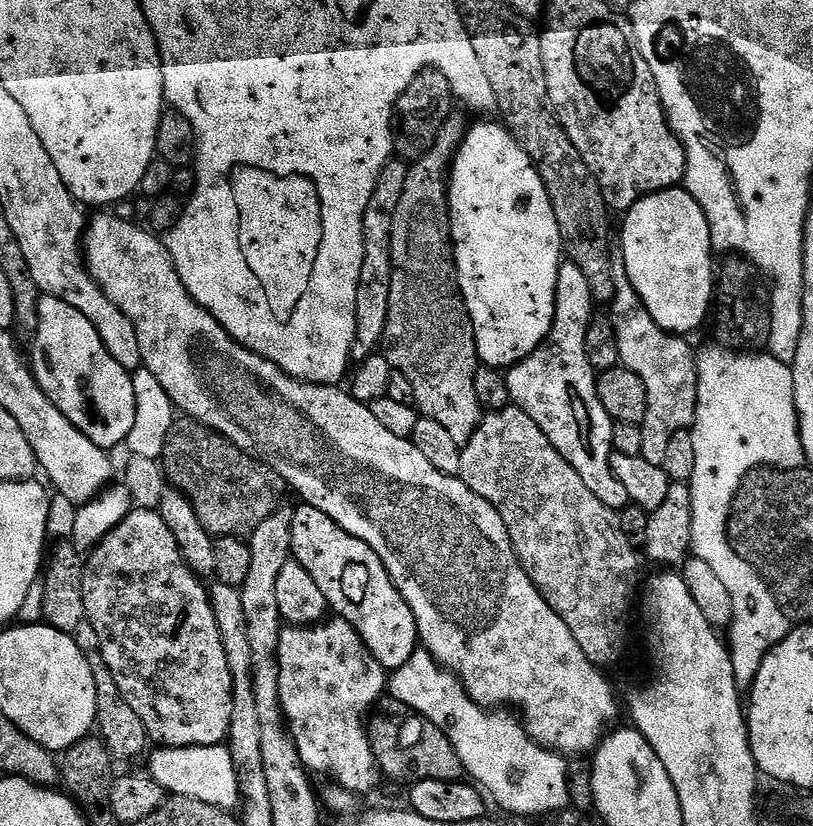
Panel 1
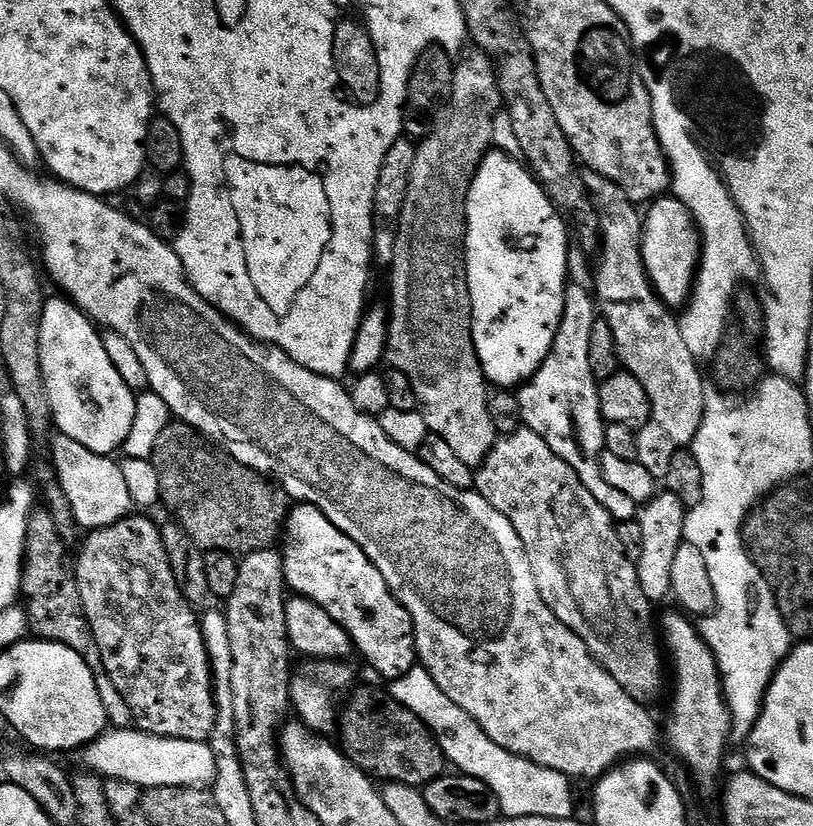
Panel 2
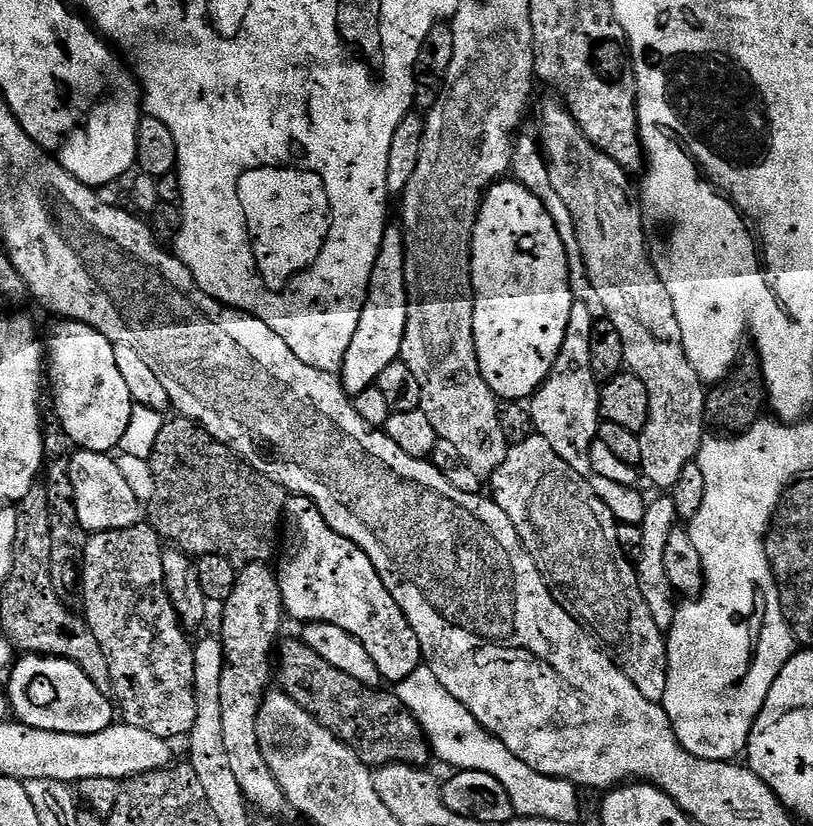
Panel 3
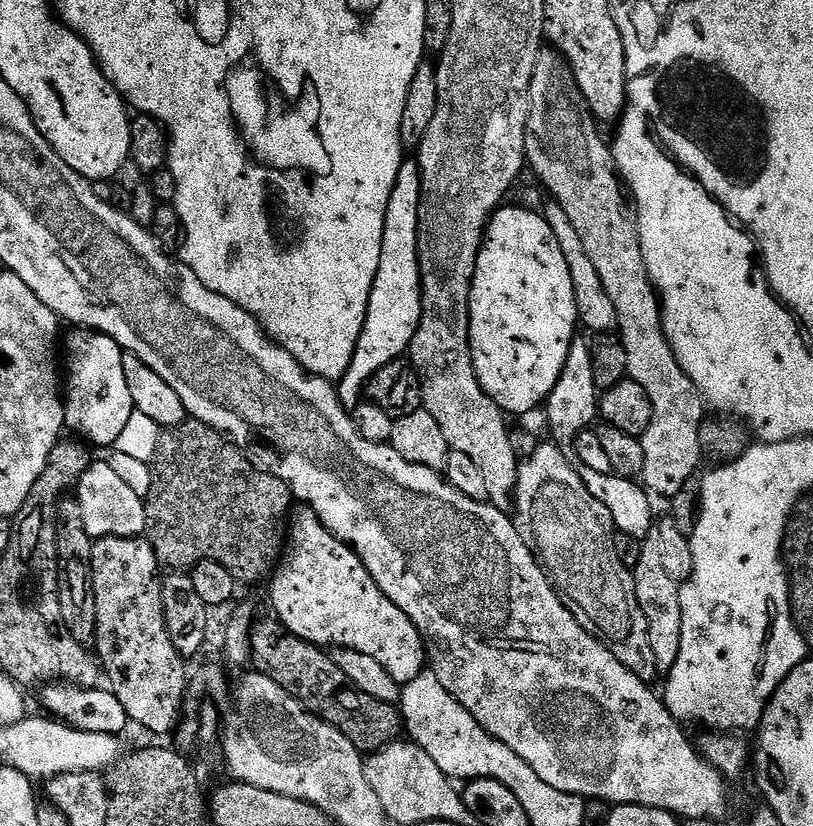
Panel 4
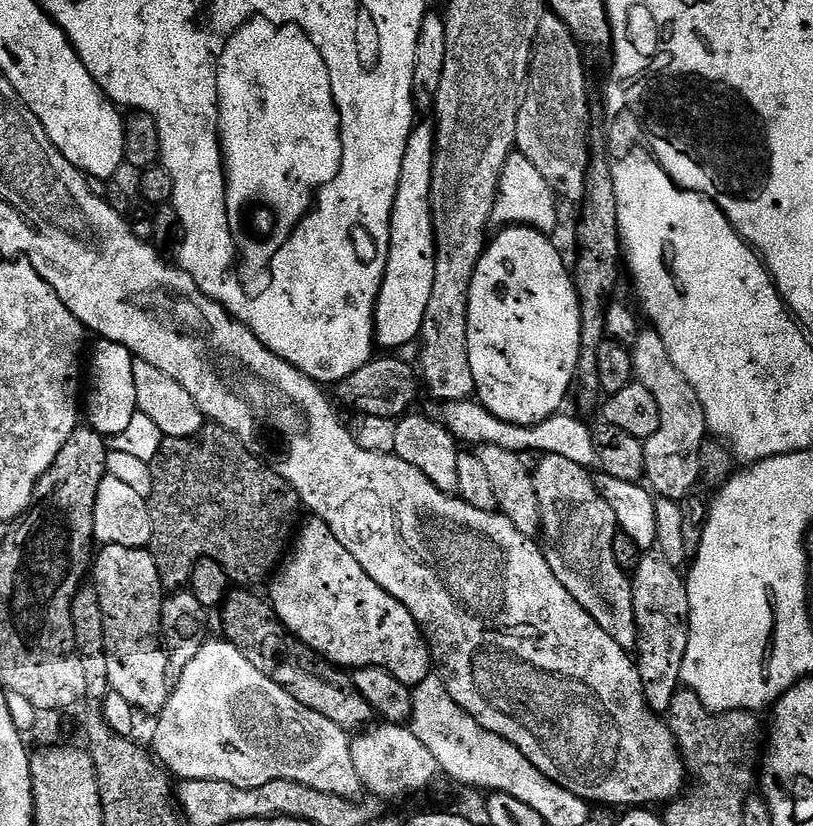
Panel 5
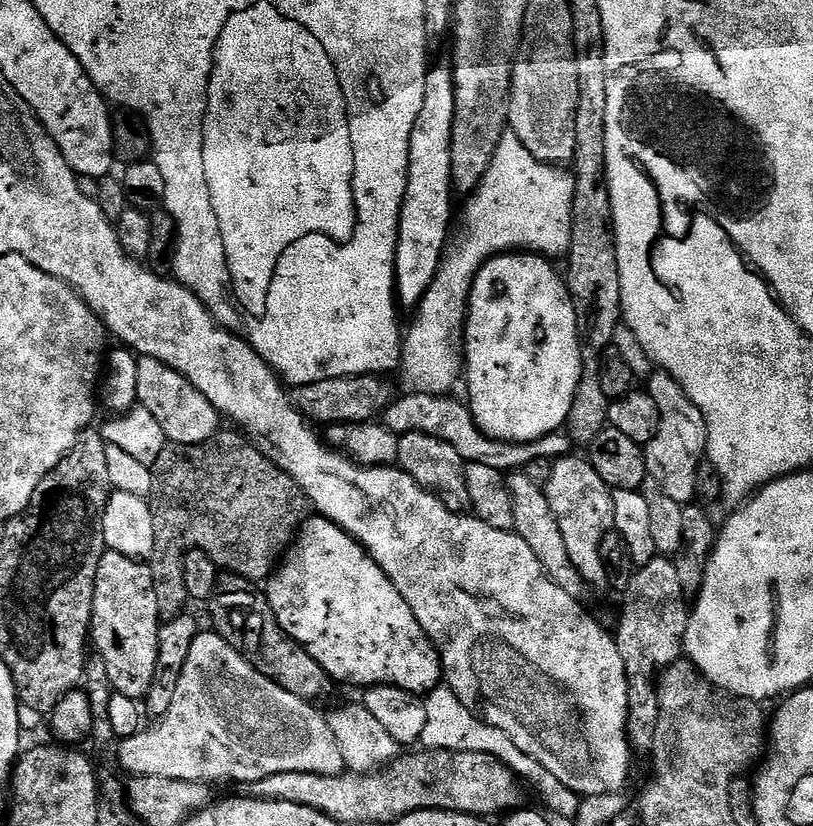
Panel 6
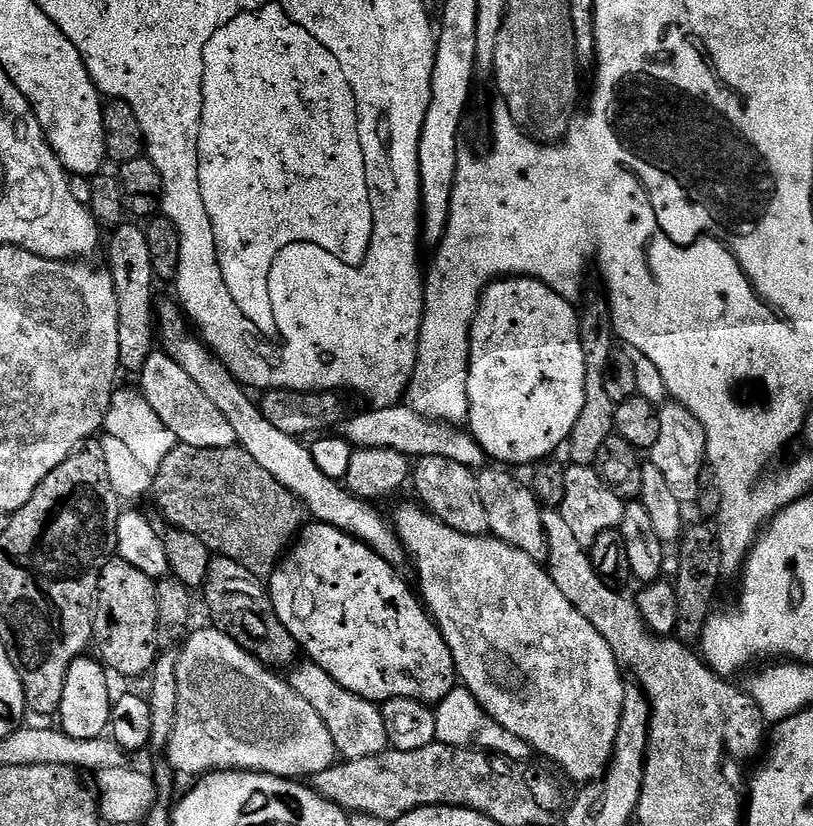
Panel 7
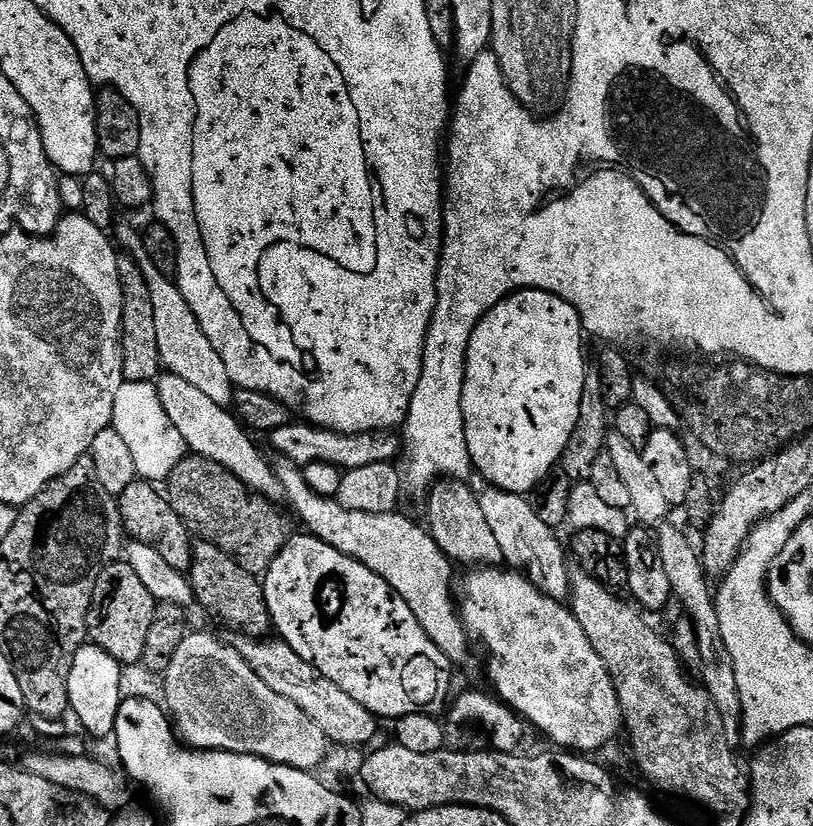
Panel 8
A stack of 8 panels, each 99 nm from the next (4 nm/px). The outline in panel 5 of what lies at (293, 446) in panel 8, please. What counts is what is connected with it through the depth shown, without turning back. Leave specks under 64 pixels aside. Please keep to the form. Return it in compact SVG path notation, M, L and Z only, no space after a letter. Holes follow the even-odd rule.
M472 398L445 400L437 408L440 409L434 413L435 419L443 424L444 429L461 445L479 446L480 448L498 446L498 450L508 450L510 452L534 451L542 457L567 458L569 462L574 462L578 466L589 470L597 467L592 428L589 425L584 425L579 420L579 418L581 419L579 415L576 415L576 417L557 414L537 424L518 426L517 424L502 422L494 414L490 414L490 410L486 410L483 404Z

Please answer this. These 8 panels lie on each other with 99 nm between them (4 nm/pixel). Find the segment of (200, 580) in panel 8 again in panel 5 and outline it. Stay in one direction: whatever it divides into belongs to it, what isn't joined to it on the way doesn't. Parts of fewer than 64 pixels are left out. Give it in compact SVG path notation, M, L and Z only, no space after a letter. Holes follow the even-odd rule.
M229 591L223 605L224 632L223 639L239 650L250 662L270 678L270 682L278 682L286 694L290 694L302 706L322 714L322 718L330 718L334 726L349 734L359 733L373 723L374 713L370 702L358 694L351 675L331 664L322 656L317 656L313 648L307 648L298 637L285 628L282 621L276 618L272 605L267 599L259 600L255 591Z

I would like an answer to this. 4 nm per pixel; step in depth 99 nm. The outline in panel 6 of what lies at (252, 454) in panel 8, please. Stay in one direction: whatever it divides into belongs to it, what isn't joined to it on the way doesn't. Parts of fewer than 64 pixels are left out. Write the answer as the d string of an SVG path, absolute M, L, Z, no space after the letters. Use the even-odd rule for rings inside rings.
M149 356L138 359L136 399L139 407L150 410L150 414L158 418L158 426L162 426L171 443L201 444L221 431L222 417L214 405L185 376Z

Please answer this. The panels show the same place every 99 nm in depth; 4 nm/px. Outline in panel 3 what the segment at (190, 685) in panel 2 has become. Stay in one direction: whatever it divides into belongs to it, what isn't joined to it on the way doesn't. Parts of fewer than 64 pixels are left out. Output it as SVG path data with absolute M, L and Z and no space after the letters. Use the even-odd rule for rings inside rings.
M141 522L123 528L122 530L106 530L105 532L91 533L84 541L84 563L80 570L80 587L82 589L82 604L84 600L83 619L86 621L88 629L98 638L98 646L102 646L102 654L106 654L106 662L110 666L110 692L118 705L118 712L122 715L123 723L134 726L138 730L146 730L158 738L169 742L176 742L176 739L187 737L194 726L194 644L190 639L189 633L180 625L178 614L174 614L174 606L164 589L164 575L162 574L162 554L164 548L162 541L155 530L152 529L151 523Z

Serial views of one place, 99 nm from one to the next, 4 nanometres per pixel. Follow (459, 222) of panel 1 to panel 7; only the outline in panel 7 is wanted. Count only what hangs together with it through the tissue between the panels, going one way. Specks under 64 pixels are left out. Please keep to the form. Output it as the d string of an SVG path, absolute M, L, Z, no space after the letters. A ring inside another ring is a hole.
M509 276L503 280L493 280L484 290L484 297L480 299L480 305L476 311L476 317L470 329L470 335L466 341L468 349L468 419L467 431L472 433L478 446L484 451L489 461L500 466L512 466L508 464L530 464L547 461L555 448L563 449L568 436L574 430L574 422L578 422L578 414L582 414L582 406L586 402L586 358L582 354L582 342L580 341L580 317L573 301L562 298L550 290L541 280L535 280L529 276Z

